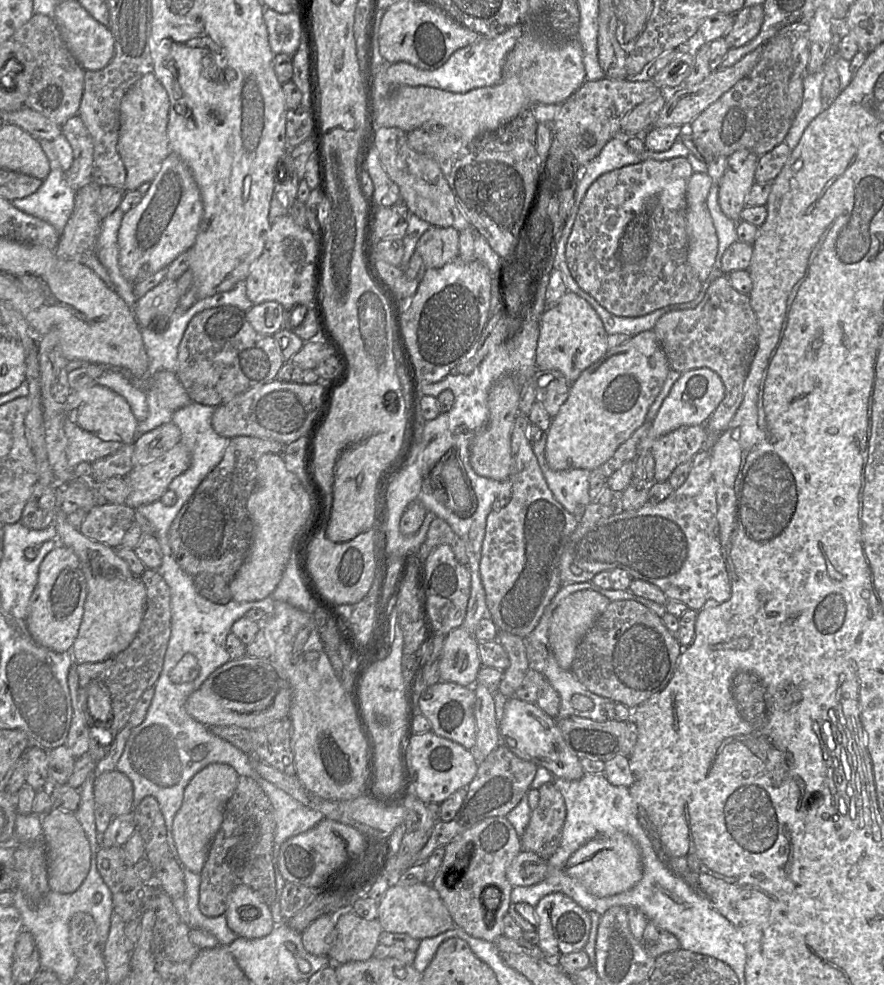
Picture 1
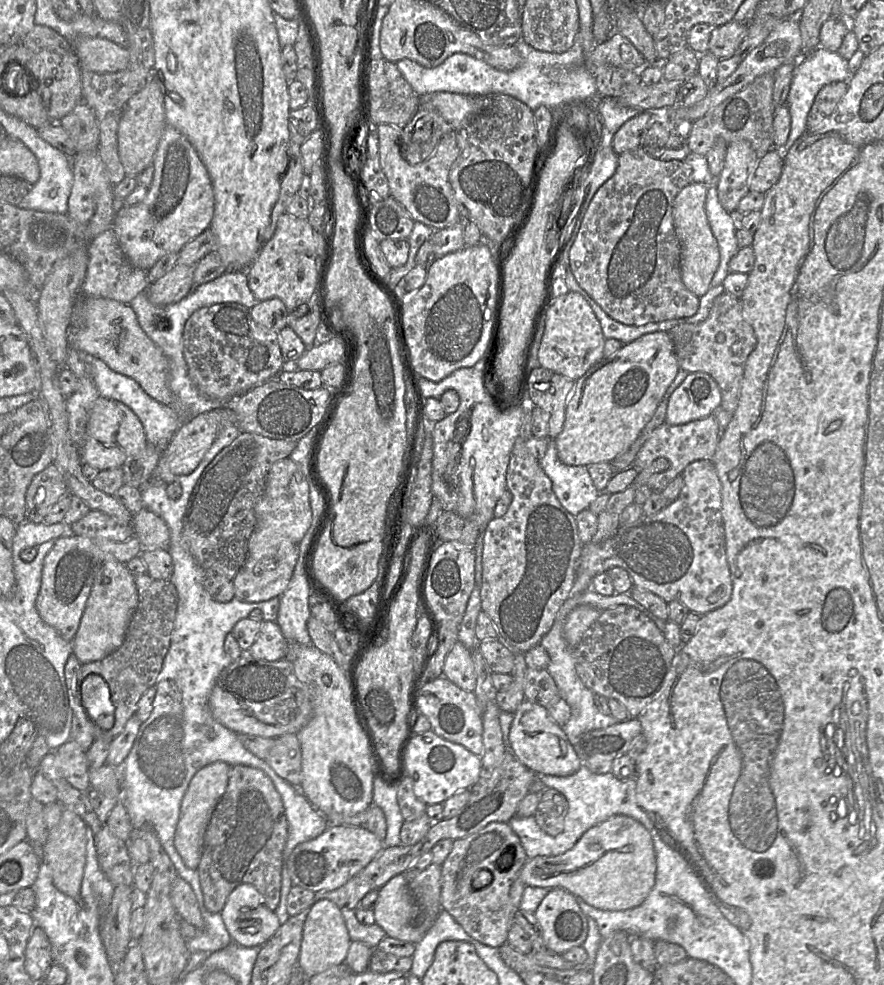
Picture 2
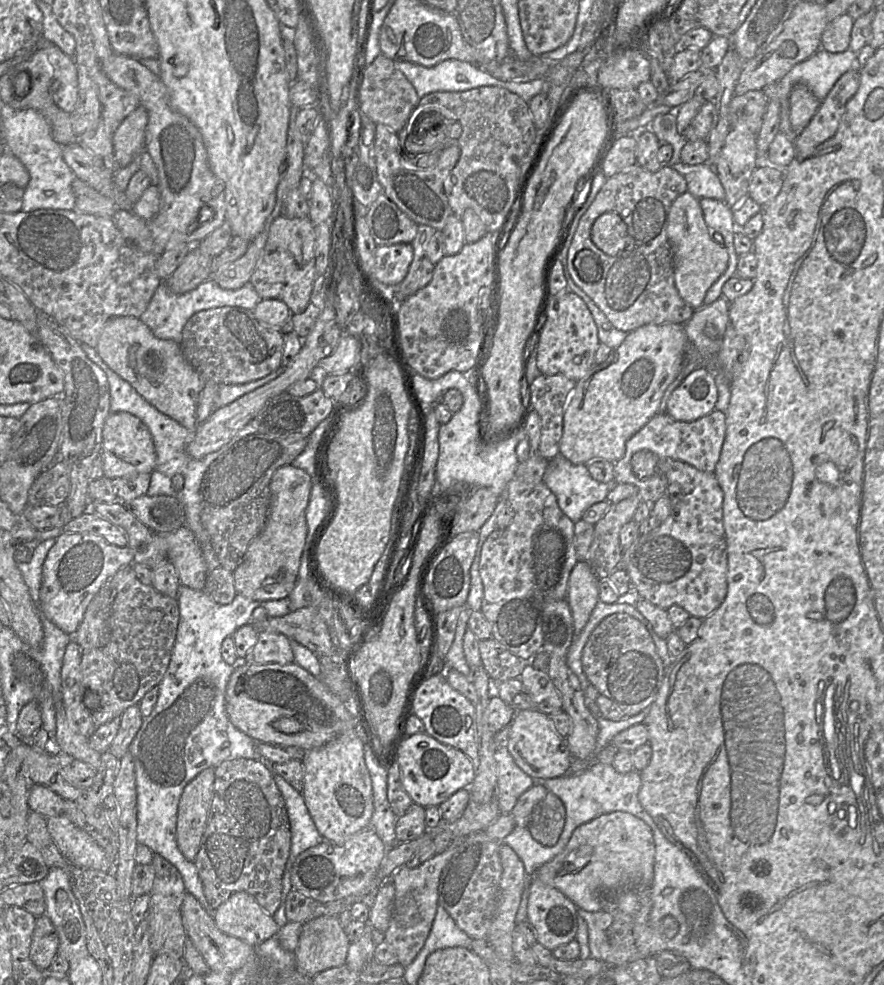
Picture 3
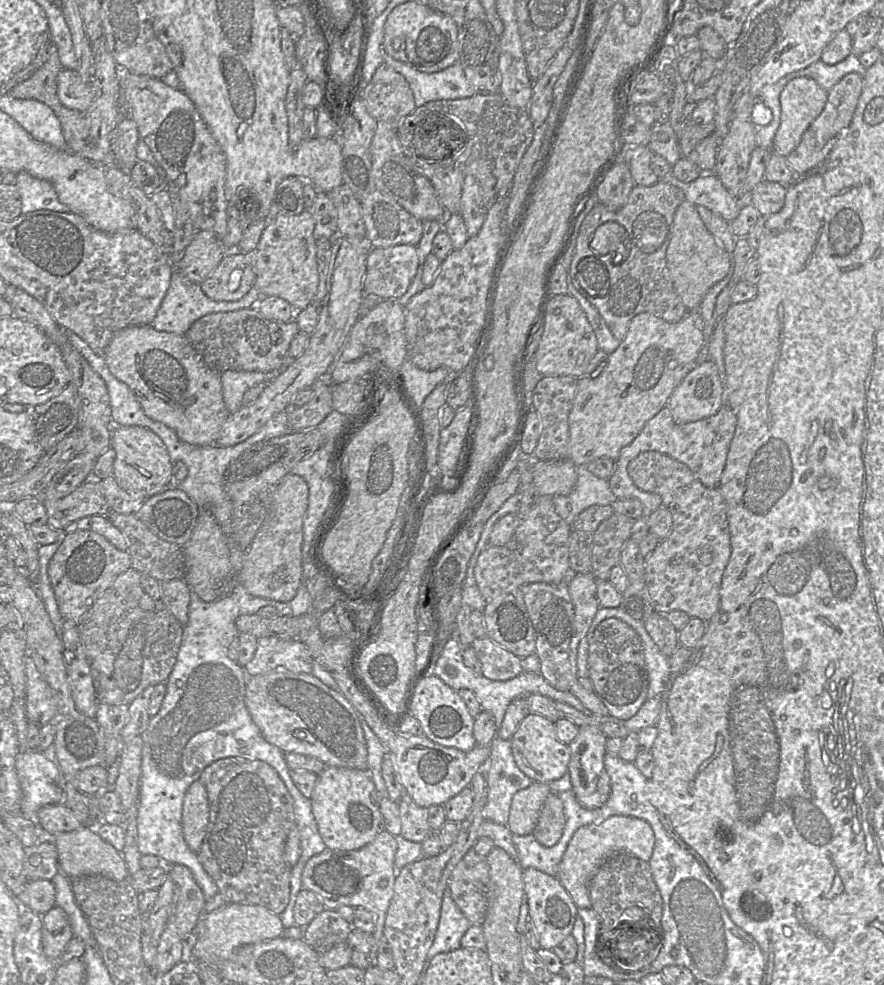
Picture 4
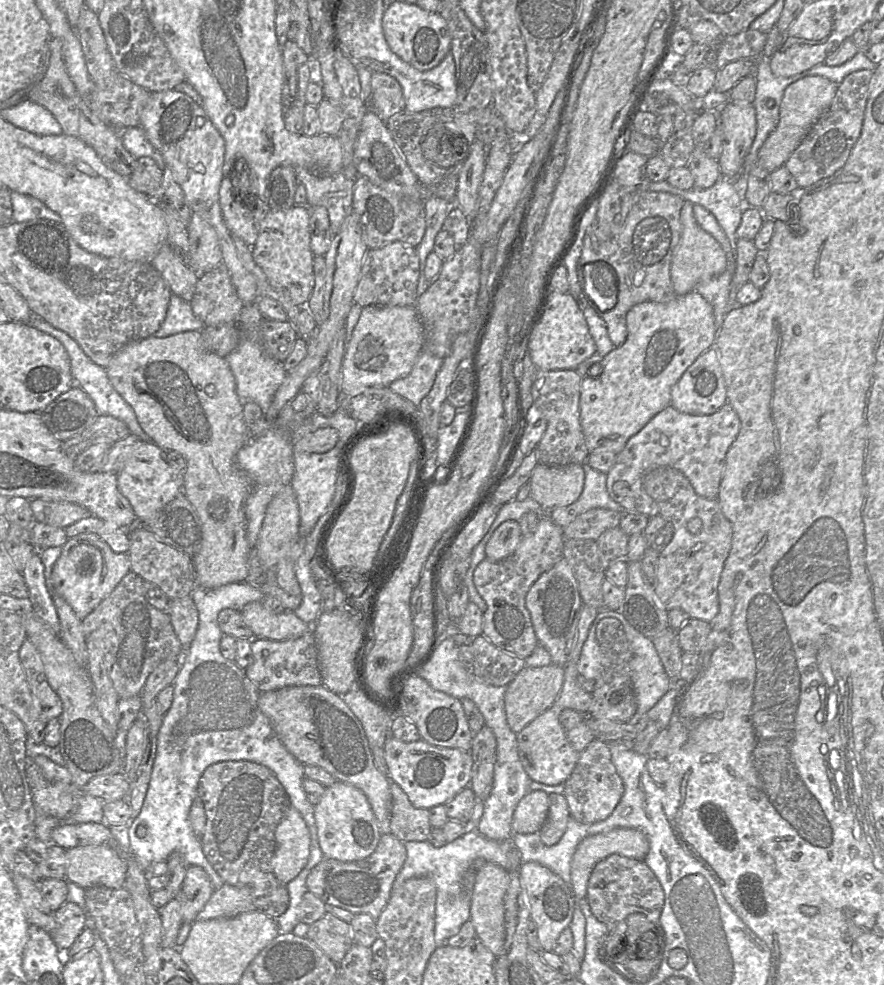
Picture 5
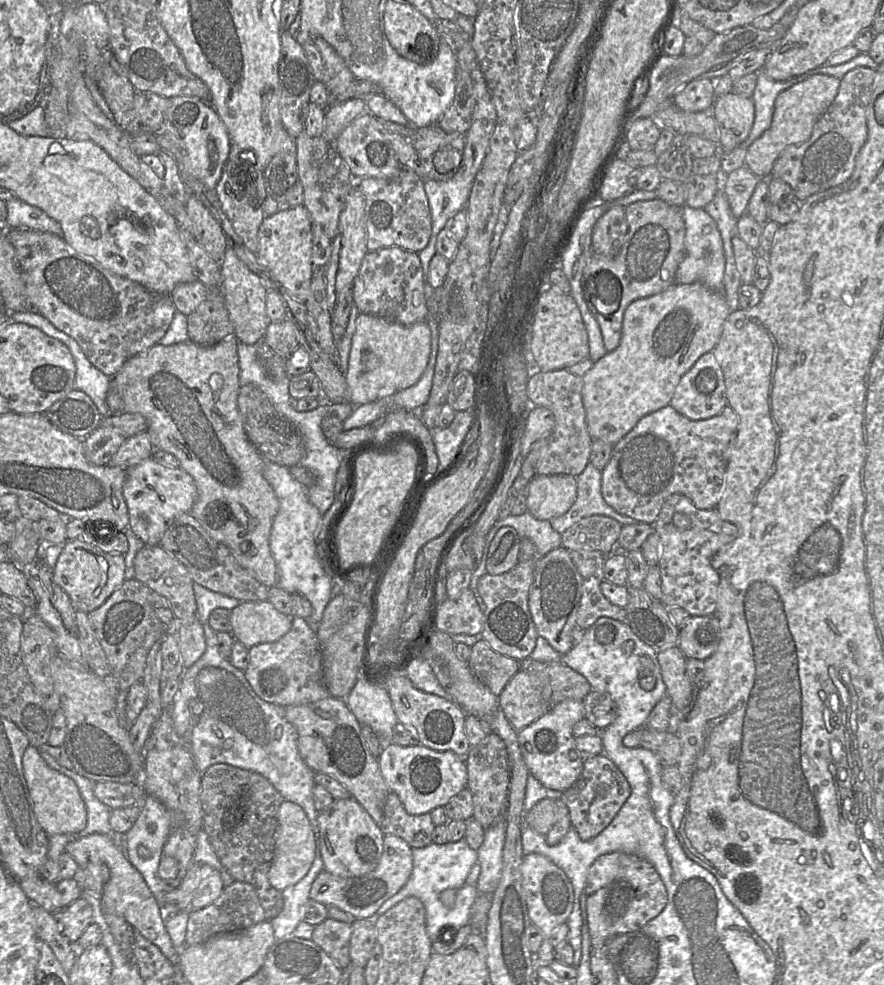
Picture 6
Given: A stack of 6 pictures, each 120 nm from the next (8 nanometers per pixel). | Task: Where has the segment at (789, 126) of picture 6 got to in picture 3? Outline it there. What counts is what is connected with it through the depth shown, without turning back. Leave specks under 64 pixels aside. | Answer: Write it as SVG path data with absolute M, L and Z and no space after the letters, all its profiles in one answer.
M797 83L789 95L789 120L793 132L799 135L808 125L822 102L802 83Z

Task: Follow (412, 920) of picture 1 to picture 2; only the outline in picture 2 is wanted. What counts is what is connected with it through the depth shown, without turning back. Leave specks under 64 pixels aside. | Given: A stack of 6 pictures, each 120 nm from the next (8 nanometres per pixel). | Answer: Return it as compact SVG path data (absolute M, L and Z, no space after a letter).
M403 874L391 878L378 891L374 911L375 923L388 937L413 944L419 943L424 934L412 926L417 906Z

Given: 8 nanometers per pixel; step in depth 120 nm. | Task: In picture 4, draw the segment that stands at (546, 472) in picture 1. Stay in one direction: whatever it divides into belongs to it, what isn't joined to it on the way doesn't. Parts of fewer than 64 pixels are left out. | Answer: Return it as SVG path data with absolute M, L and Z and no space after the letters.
M576 465L576 472L577 482L570 494L550 496L556 513L569 524L584 509L592 505L611 505L617 500L608 479L598 478L586 465Z

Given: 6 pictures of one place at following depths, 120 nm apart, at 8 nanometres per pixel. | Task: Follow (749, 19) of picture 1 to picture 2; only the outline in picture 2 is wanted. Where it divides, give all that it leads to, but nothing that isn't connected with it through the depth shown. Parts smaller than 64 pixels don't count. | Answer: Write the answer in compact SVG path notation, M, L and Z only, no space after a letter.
M730 22L716 27L709 41L708 51L719 60L731 57L747 35L749 22Z

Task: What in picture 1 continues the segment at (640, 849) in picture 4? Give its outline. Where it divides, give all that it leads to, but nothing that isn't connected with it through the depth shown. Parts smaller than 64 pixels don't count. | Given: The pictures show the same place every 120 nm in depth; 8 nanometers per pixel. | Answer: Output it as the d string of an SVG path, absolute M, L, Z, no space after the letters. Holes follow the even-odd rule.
M625 833L601 835L582 845L570 856L565 865L565 872L593 896L619 894L634 887L642 878L640 850L637 843ZM521 850L506 871L509 883L514 886L530 886L545 879L548 862L531 851Z

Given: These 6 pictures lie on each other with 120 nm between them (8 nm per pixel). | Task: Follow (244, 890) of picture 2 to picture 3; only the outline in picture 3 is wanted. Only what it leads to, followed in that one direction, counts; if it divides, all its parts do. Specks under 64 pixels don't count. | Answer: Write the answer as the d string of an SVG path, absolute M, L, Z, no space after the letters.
M240 891L232 894L214 913L217 927L252 946L275 936L281 928L273 915L260 906L256 898Z

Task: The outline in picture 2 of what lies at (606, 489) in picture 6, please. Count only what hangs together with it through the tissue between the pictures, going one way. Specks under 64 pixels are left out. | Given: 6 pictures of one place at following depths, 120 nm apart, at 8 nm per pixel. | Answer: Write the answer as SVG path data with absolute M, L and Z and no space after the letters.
M713 414L699 420L680 425L663 423L652 431L645 441L631 467L639 472L651 466L655 459L665 458L669 467L662 472L654 472L648 479L648 486L652 492L661 492L676 476L680 475L685 467L697 460L710 459L716 451L720 440L720 428Z

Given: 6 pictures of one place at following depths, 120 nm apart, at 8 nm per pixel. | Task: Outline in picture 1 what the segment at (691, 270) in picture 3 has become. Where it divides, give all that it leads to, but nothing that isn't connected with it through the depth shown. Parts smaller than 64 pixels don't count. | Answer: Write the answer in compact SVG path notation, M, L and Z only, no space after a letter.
M693 172L686 187L688 263L701 282L708 278L718 251L717 234L707 207L712 184L708 173Z

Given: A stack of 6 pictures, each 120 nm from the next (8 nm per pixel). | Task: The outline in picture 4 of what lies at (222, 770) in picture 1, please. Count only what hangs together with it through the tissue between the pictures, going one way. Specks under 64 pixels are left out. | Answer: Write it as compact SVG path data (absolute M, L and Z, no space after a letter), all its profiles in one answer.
M196 780L184 796L182 826L186 844L197 854L208 829L209 811L206 788L200 780Z

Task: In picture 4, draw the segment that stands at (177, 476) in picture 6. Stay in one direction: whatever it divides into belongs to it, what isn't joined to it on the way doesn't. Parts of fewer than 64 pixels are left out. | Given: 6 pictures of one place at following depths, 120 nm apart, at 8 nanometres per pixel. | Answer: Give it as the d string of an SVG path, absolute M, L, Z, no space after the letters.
M115 426L110 447L116 452L112 476L122 489L144 493L145 497L167 490L172 478L172 462L164 443L154 432L141 426Z

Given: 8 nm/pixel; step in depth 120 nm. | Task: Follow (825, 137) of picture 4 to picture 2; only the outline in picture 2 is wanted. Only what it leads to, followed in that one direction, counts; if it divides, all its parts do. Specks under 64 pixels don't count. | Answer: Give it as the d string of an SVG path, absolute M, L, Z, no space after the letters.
M847 81L827 84L818 92L807 117L807 129L815 130L818 124L829 117L848 90Z

